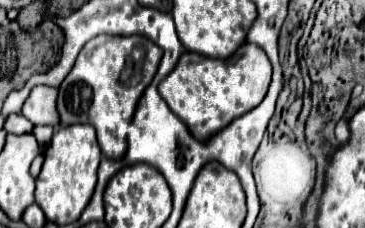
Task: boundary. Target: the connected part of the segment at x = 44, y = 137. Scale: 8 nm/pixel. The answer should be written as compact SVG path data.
M36 126L36 128L32 130L32 134L36 136L38 144L44 148L44 146L50 142L50 138L52 138L52 128L50 128L50 126Z

